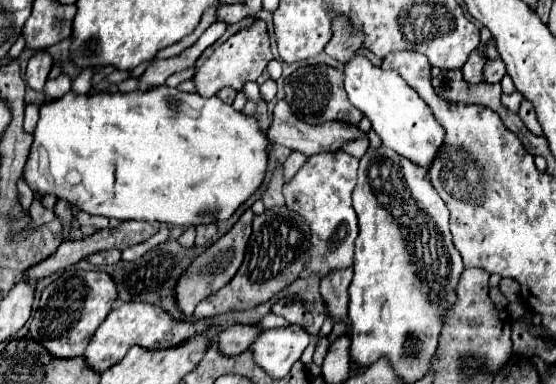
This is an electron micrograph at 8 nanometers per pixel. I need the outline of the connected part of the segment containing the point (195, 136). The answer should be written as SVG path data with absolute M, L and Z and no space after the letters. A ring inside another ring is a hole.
M169 86L129 94L73 96L69 92L59 100L43 104L39 114L23 178L39 194L55 194L81 210L95 208L85 210L89 214L173 226L213 224L229 220L261 188L265 178L267 134L255 116L235 112L233 106L221 102L217 96L201 98ZM69 174L81 174L81 182L77 186L71 184Z

